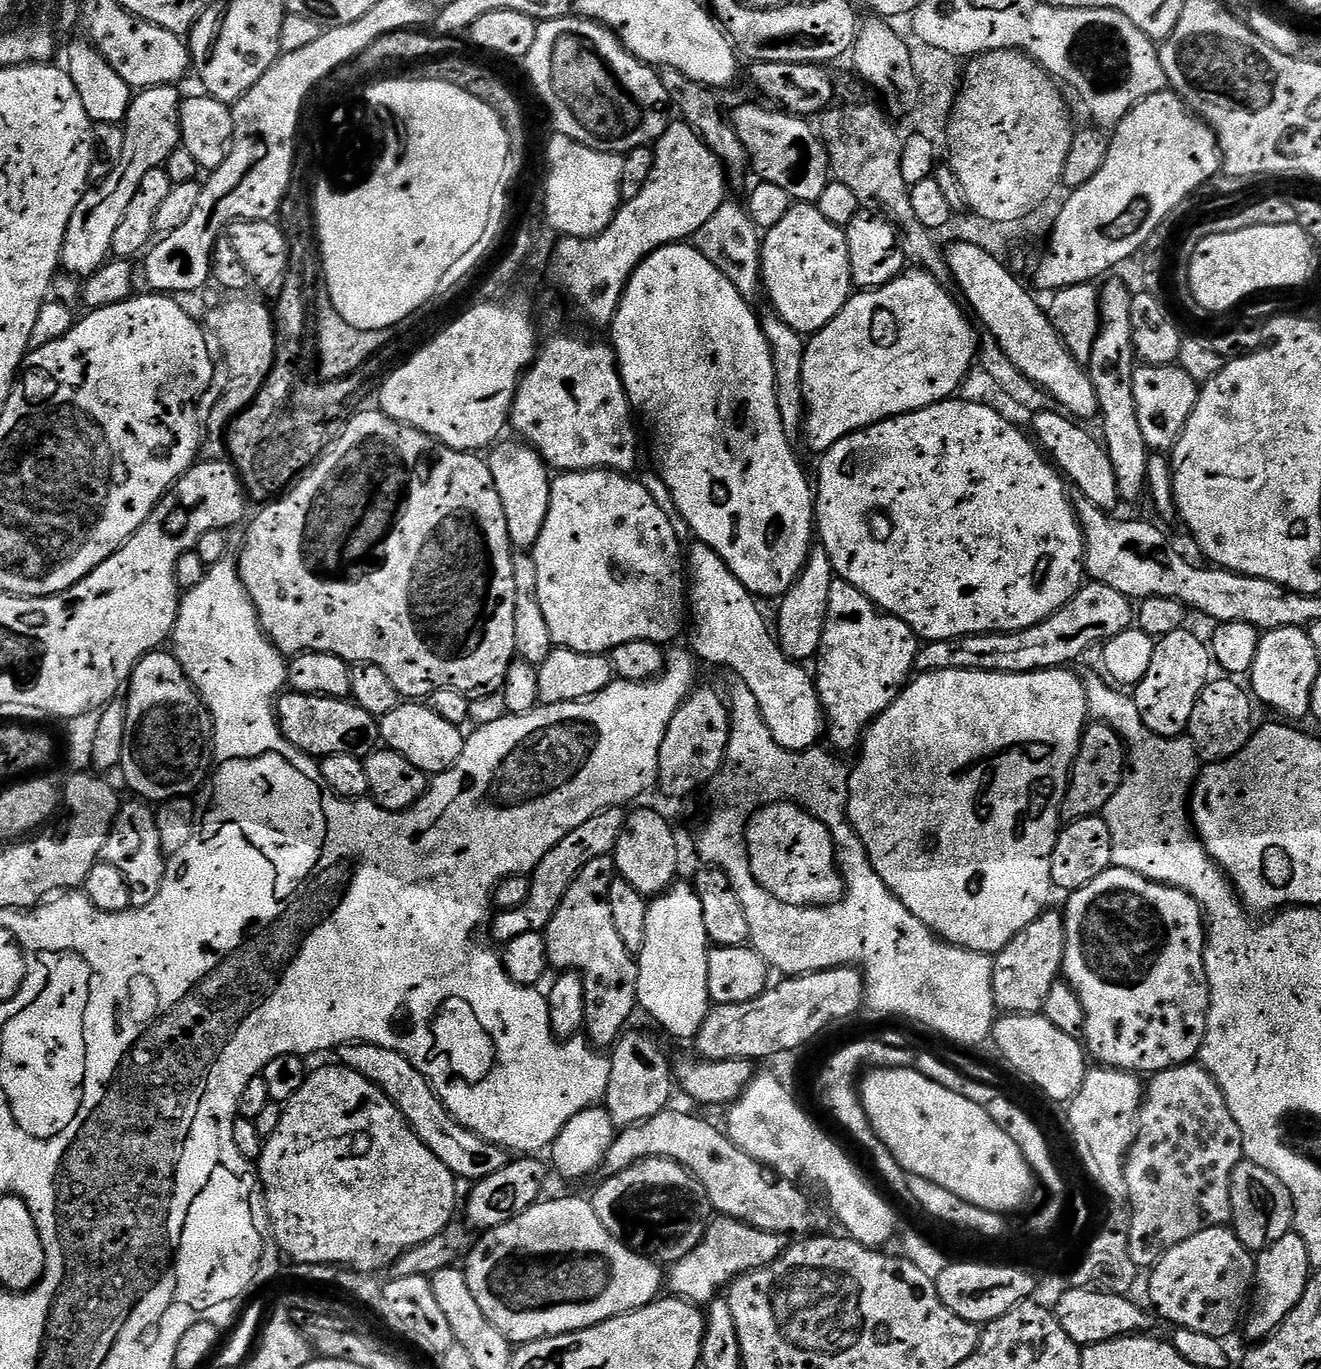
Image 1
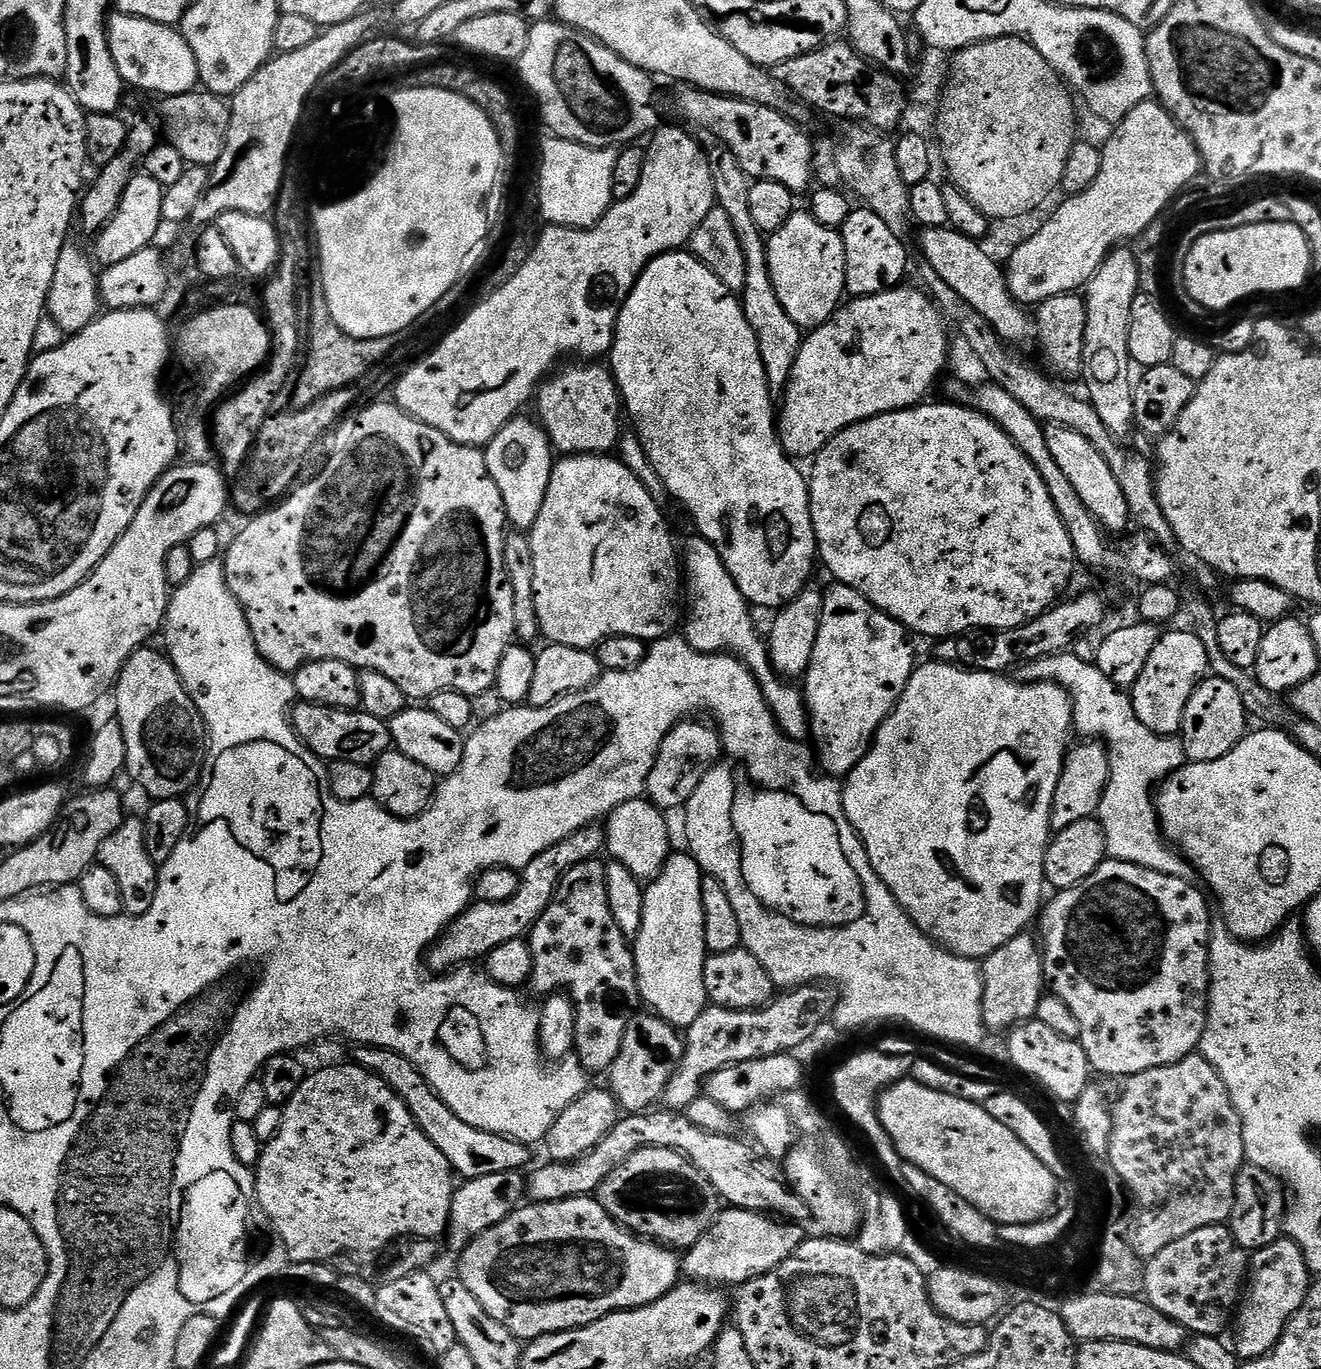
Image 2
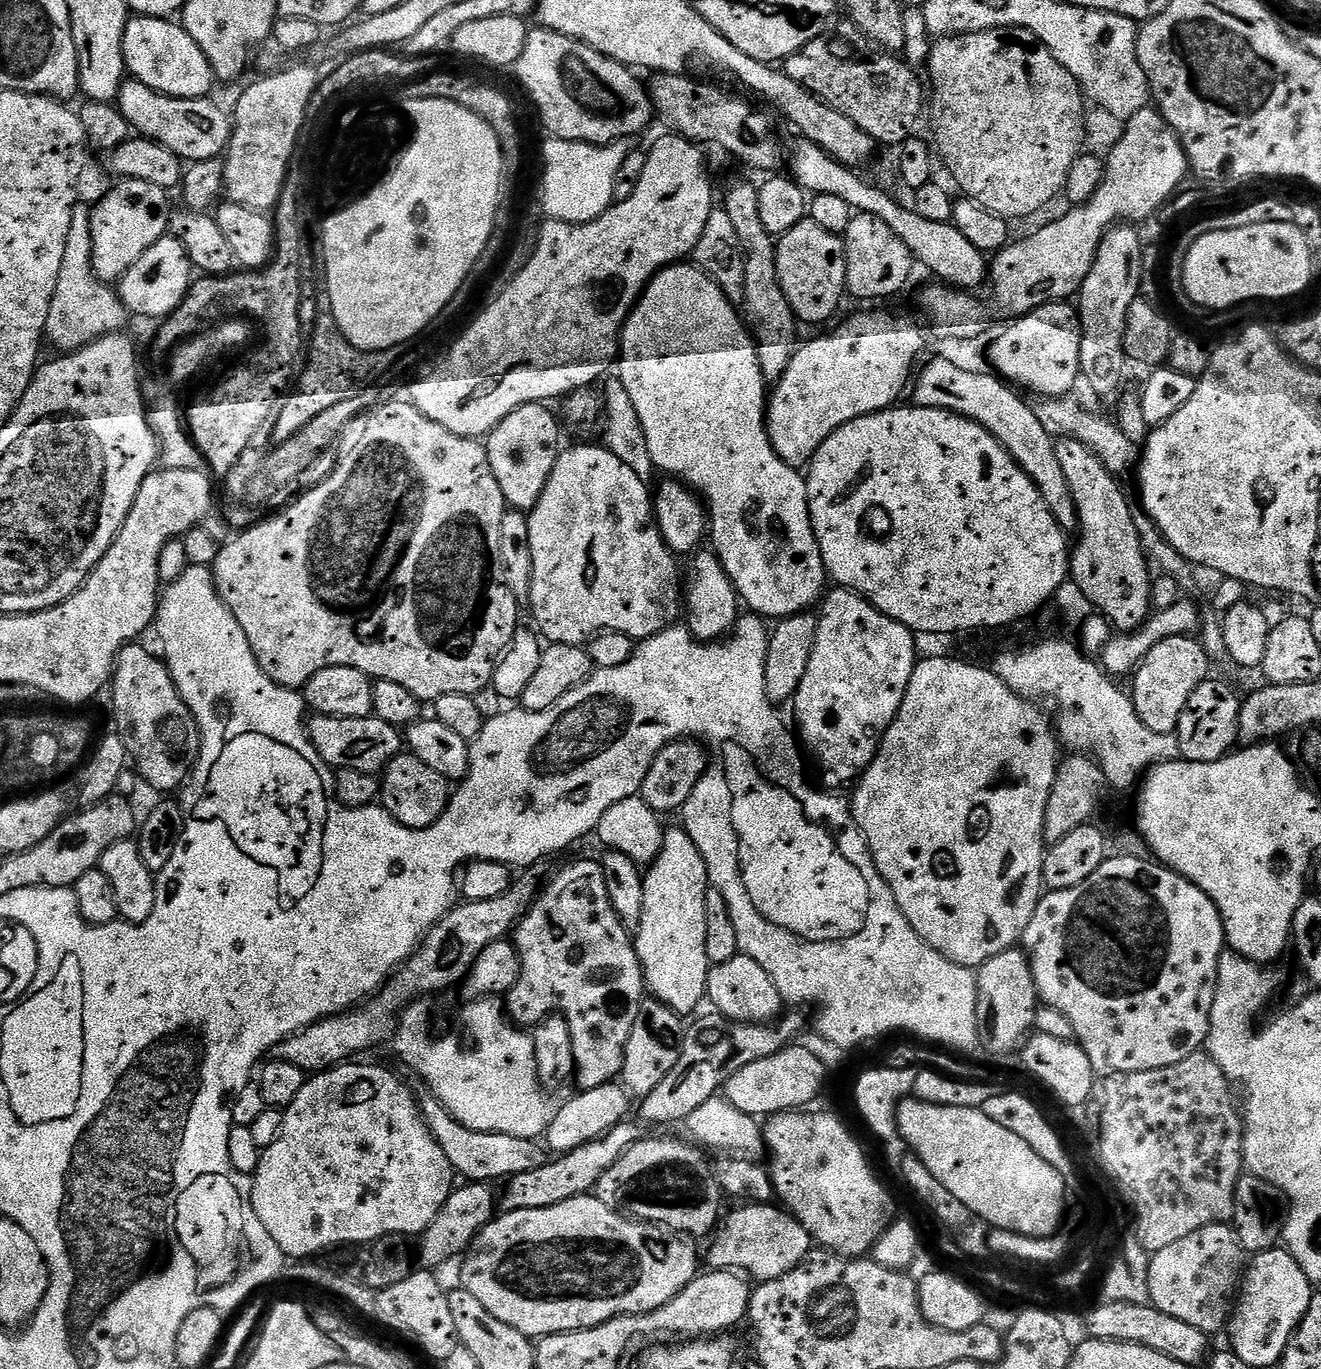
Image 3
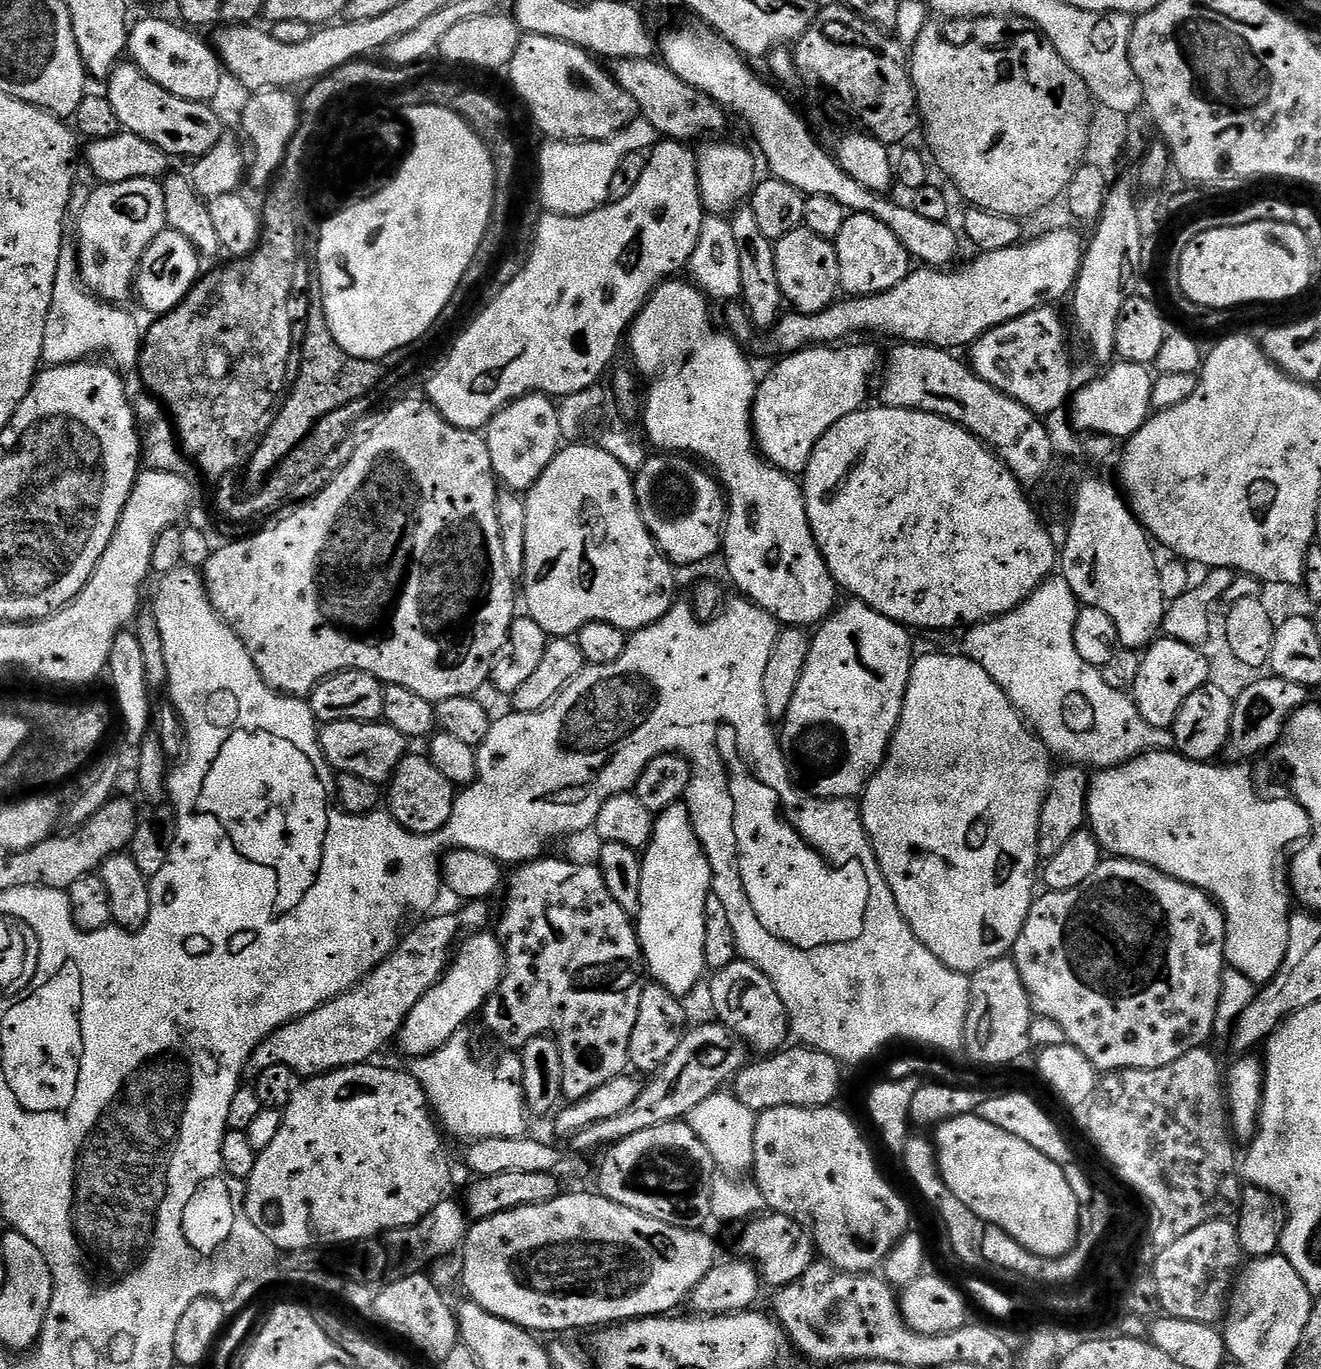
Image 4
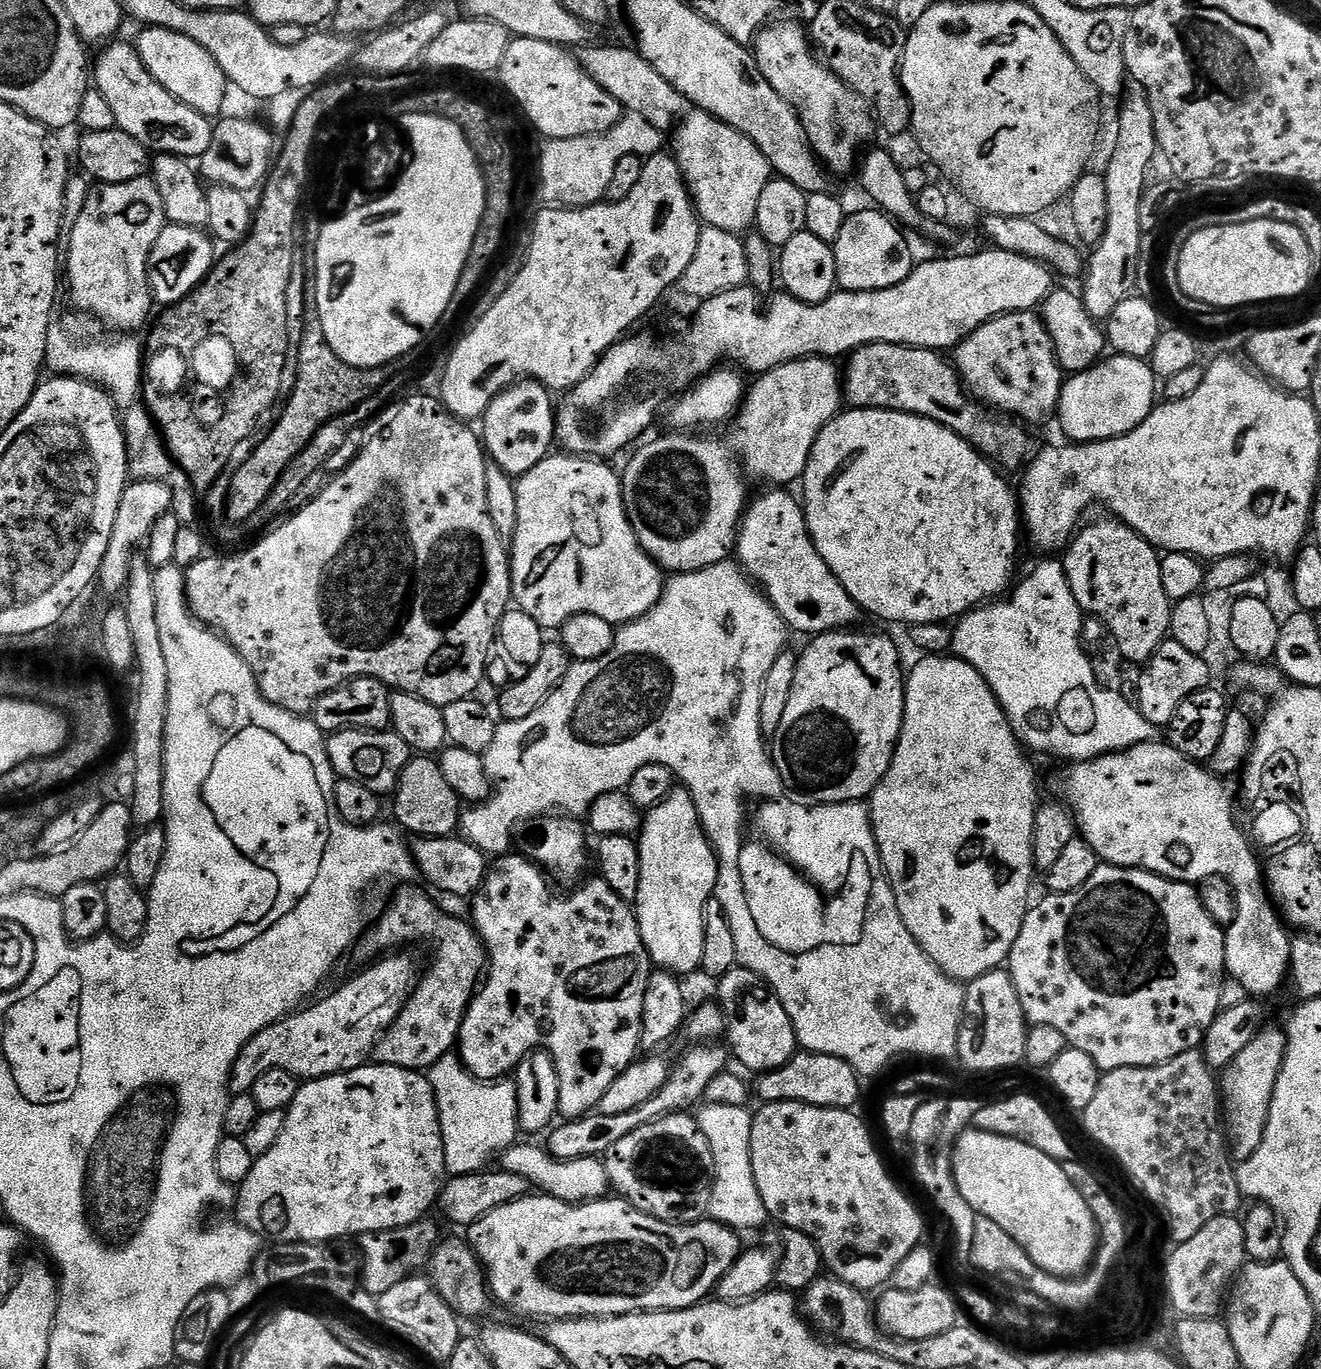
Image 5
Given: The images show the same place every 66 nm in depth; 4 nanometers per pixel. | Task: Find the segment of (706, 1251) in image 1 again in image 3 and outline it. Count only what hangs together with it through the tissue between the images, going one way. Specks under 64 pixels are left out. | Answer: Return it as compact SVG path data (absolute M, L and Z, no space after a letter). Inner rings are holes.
M751 1202L736 1207L740 1208L734 1209L729 1216L727 1213L711 1237L712 1245L708 1248L707 1267L709 1269L735 1270L753 1281L763 1282L782 1278L782 1274L790 1274L790 1270L799 1266L807 1258L809 1252L813 1251L814 1241L806 1230L806 1226L802 1226L802 1222L798 1222L798 1218L794 1218L792 1213L783 1207L777 1206L775 1203L754 1204Z

